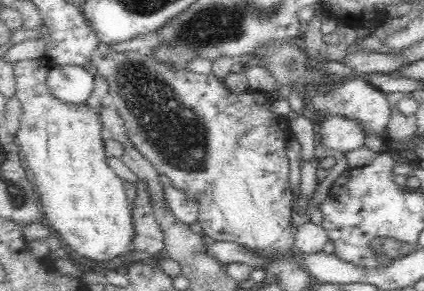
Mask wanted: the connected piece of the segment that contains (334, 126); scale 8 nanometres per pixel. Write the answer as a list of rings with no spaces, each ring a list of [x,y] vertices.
[[[345,113],[325,117],[317,125],[317,134],[323,146],[344,153],[363,147],[364,138],[369,134],[364,128],[364,121]]]

